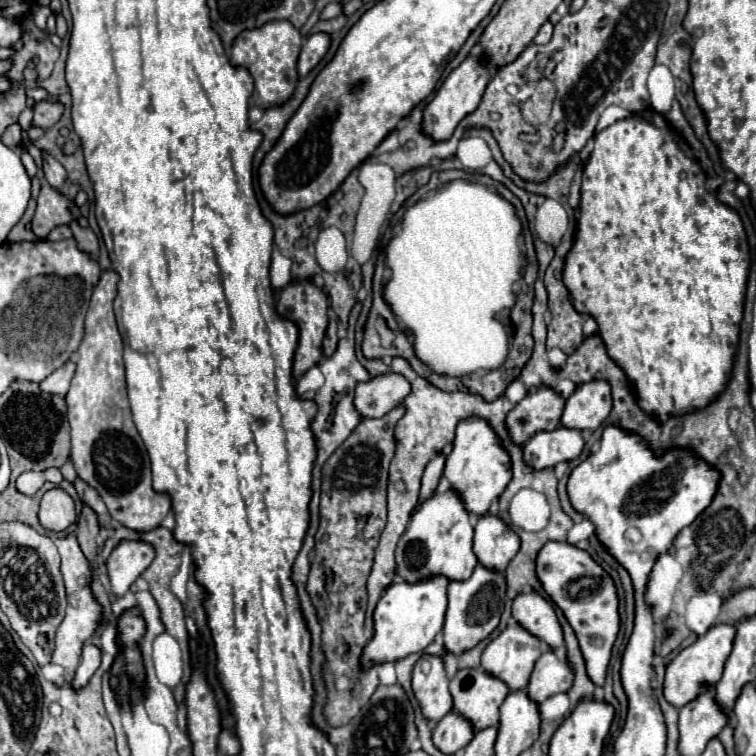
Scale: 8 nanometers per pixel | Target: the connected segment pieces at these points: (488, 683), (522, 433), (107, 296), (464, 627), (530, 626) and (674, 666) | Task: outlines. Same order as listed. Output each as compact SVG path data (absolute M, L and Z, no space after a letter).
M462 669L450 681L452 709L466 717L474 731L498 725L498 709L508 695L508 685L482 669Z
M548 387L530 391L508 415L506 429L516 445L524 445L540 431L554 431L560 423L564 399Z
M112 269L102 271L86 315L86 333L76 359L78 369L66 395L72 427L72 459L78 477L100 493L116 523L134 531L150 531L164 521L172 501L168 493L152 489L150 459L132 421L122 361L124 343L112 311L116 285L118 273Z
M478 565L470 579L448 585L448 609L442 629L442 643L446 653L460 655L472 647L476 647L482 639L486 639L500 623L500 613L504 609L506 599L506 579L504 573L490 571Z
M530 591L526 595L518 595L512 603L512 617L534 637L546 643L550 649L560 649L564 645L562 627L556 619L554 607L548 599Z
M716 625L716 627L708 629L706 635L698 637L694 645L682 649L668 663L666 677L664 677L664 697L670 705L680 709L680 707L688 705L690 701L694 701L694 697L698 697L698 693L702 693L702 689L706 689L706 685L716 685L720 681L724 663L732 651L734 633L736 633L736 627L732 627L732 625Z

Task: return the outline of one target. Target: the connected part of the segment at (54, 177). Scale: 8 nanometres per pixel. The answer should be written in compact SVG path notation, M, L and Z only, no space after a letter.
M42 151L42 159L44 159L44 175L46 175L46 179L48 179L48 183L54 187L54 189L58 189L58 191L62 191L64 189L64 183L66 183L66 169L62 169L62 163L60 161L56 161L50 153L46 153L46 151Z

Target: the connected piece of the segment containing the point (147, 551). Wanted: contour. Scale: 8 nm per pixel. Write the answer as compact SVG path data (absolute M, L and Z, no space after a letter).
M120 541L110 553L106 567L112 589L122 597L154 559L154 547L146 541Z

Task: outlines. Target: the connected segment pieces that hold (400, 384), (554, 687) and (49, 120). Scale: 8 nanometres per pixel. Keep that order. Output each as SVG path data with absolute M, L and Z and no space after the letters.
M398 373L378 375L366 383L358 383L354 391L354 407L364 419L384 417L410 393L410 383Z
M546 649L534 665L526 691L530 697L534 697L534 701L542 703L546 697L566 693L572 687L572 679L574 675L568 663L560 661L554 651Z
M50 99L38 101L34 107L34 125L48 129L60 121L62 113L64 113L64 105L60 101L50 101Z

